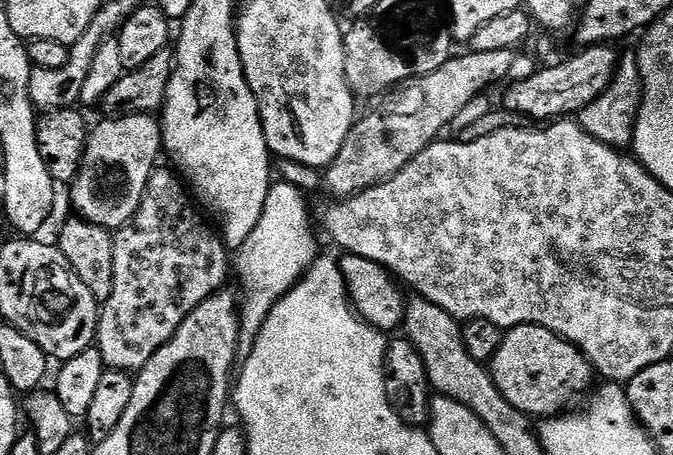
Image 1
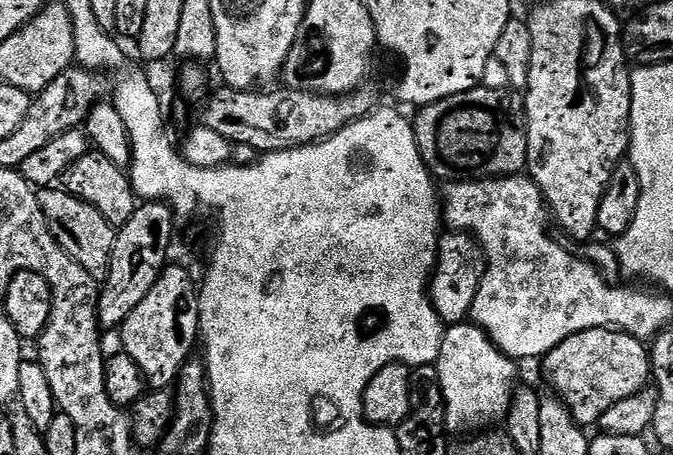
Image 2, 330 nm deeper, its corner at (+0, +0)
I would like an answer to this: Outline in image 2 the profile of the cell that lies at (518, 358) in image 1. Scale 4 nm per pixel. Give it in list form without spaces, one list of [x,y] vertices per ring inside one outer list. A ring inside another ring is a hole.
[[[591,328],[585,332],[574,334],[566,338],[554,350],[550,350],[548,355],[543,357],[544,372],[548,375],[548,380],[552,383],[551,391],[564,401],[566,407],[572,411],[572,417],[581,426],[595,425],[622,398],[630,398],[635,392],[645,391],[652,374],[652,357],[647,343],[638,338],[634,338],[619,328]]]

